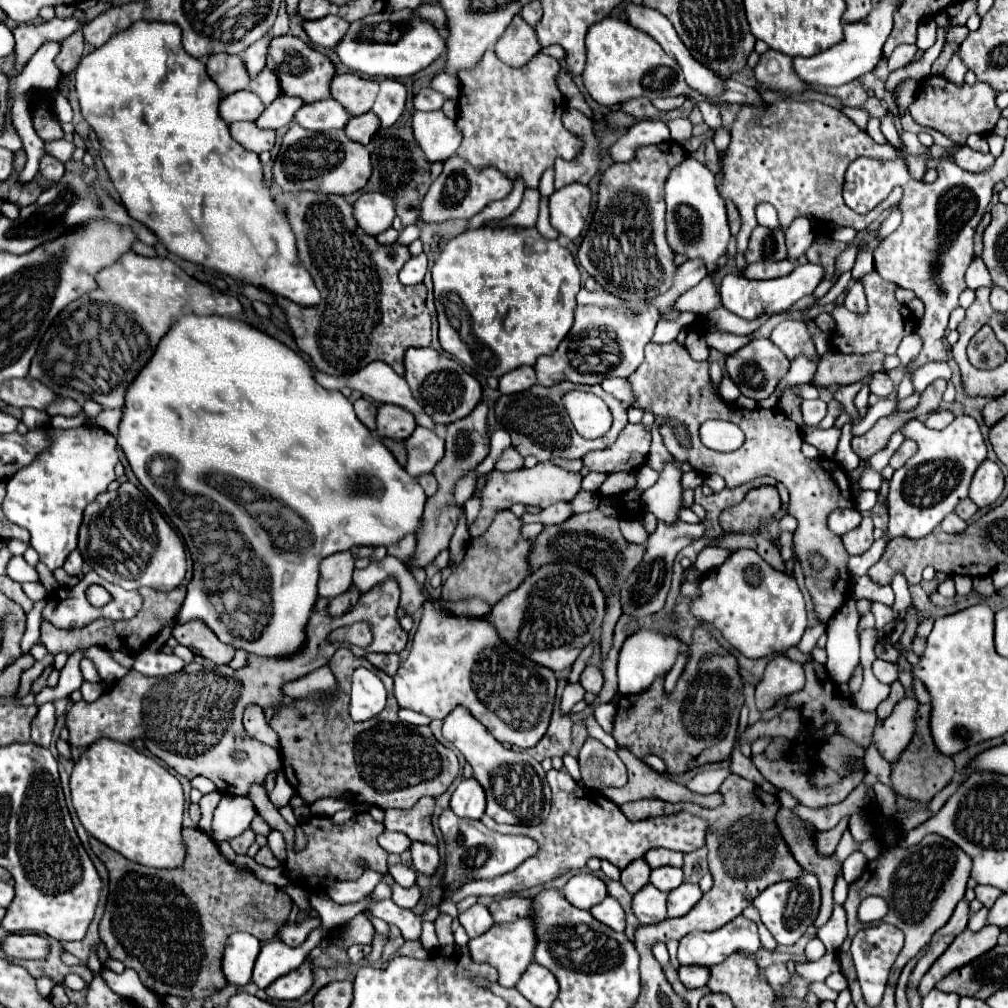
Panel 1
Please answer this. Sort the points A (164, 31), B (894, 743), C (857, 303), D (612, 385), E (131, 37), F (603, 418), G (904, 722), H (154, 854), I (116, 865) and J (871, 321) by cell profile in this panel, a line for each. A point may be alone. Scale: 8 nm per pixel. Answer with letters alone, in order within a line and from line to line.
A E
B G
C
D
F
H
I
J

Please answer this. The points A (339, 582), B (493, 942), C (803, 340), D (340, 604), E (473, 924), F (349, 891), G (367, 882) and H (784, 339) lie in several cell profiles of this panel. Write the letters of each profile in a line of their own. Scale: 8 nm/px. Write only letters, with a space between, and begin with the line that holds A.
A
B
C H
D
E
F G

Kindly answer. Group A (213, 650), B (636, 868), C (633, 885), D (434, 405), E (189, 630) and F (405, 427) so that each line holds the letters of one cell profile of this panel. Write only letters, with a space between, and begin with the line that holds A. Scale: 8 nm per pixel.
A E
B C
D
F

